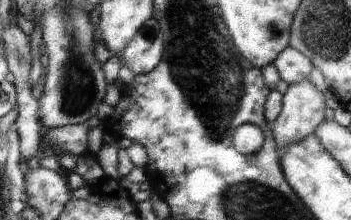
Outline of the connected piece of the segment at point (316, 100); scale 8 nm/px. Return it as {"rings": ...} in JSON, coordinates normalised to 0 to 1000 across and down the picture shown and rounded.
{"rings":[[[880,359],[818,391],[803,436],[798,518],[775,564],[781,636],[795,668],[823,668],[897,609],[920,550],[926,450]]]}

